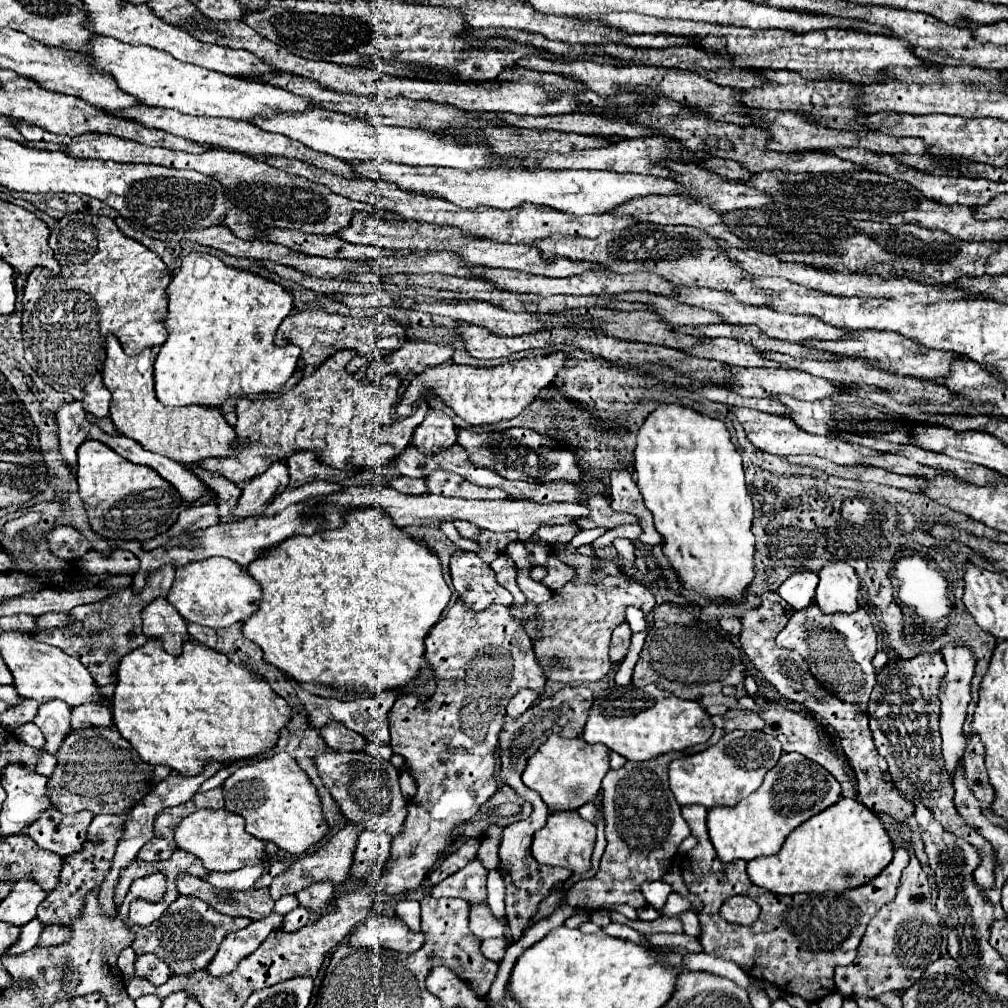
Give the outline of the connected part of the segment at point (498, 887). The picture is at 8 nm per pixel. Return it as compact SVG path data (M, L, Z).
M489 870L489 880L487 880L487 904L491 912L495 912L495 918L501 918L505 922L505 884L503 878L499 876L499 870Z

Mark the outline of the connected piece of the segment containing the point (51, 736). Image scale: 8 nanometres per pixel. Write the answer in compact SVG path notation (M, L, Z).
M51 700L43 704L33 720L45 734L45 750L53 756L57 756L63 740L67 738L67 732L71 730L71 712L65 702Z

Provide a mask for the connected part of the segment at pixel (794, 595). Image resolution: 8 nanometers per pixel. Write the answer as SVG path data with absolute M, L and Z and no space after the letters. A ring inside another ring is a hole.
M797 570L779 586L777 592L793 610L799 612L813 604L817 582L819 582L819 578L815 572Z

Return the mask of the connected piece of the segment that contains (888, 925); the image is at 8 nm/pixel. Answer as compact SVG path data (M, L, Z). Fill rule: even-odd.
M911 856L909 866L903 870L895 900L891 904L885 904L869 922L857 948L857 958L849 966L835 968L835 984L845 998L855 994L877 998L883 992L907 990L911 988L911 984L915 984L915 980L919 980L919 976L923 976L927 964L935 962L941 956L941 920L931 898L933 892L927 874L923 872L919 860Z

